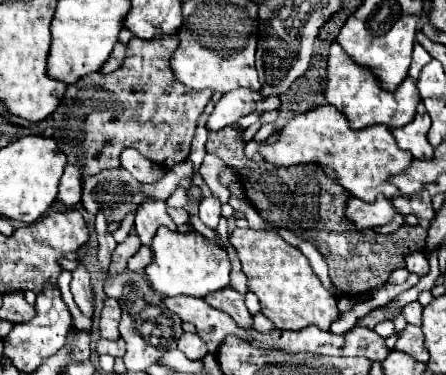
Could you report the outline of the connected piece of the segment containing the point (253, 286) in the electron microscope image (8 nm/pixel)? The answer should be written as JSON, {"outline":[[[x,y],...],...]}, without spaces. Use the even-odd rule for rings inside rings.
{"outline":[[[234,228],[230,242],[238,252],[244,274],[248,276],[250,292],[258,296],[262,314],[268,316],[278,330],[298,330],[306,326],[328,330],[338,318],[336,298],[322,286],[308,258],[298,248],[284,242],[276,232]]]}

